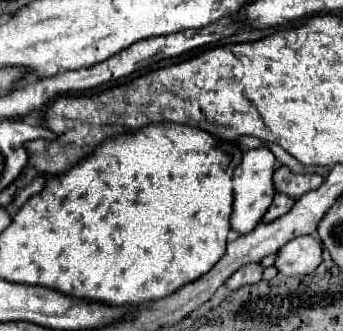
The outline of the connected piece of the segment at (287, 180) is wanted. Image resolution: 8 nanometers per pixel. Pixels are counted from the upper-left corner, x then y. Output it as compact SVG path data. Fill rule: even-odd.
M280 166L274 172L274 186L278 192L284 192L292 198L300 198L302 194L316 190L324 182L322 174L294 174L288 166Z

